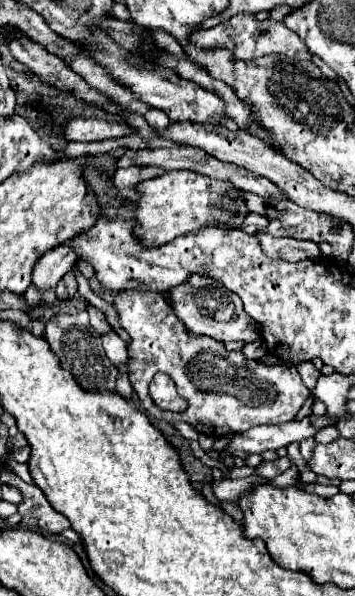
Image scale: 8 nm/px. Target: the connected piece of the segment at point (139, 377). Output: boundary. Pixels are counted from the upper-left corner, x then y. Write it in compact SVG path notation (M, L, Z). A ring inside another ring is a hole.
M123 290L115 296L119 322L123 330L129 334L129 380L133 390L137 392L141 406L155 418L161 418L165 422L187 422L191 424L199 434L207 434L211 438L223 438L223 436L235 436L241 434L253 426L259 424L283 424L295 418L303 402L311 396L309 388L301 382L301 376L293 364L275 364L275 366L263 366L257 360L247 360L243 352L229 352L225 346L213 338L201 338L201 336L189 336L185 332L185 326L177 320L169 304L161 294L151 292L137 292L137 290ZM157 372L165 372L173 378L179 394L189 402L189 408L183 414L167 412L155 406L147 392L147 384L153 380Z

